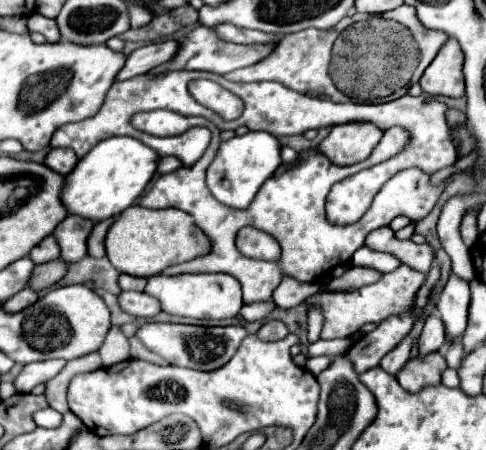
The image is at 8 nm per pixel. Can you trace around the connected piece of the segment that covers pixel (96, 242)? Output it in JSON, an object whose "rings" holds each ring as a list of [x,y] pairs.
{"rings":[[[108,218],[108,220],[102,220],[96,224],[96,228],[92,230],[92,236],[88,238],[88,254],[90,256],[104,256],[106,254],[106,248],[104,248],[104,238],[106,238],[106,232],[110,228],[114,220]]]}

